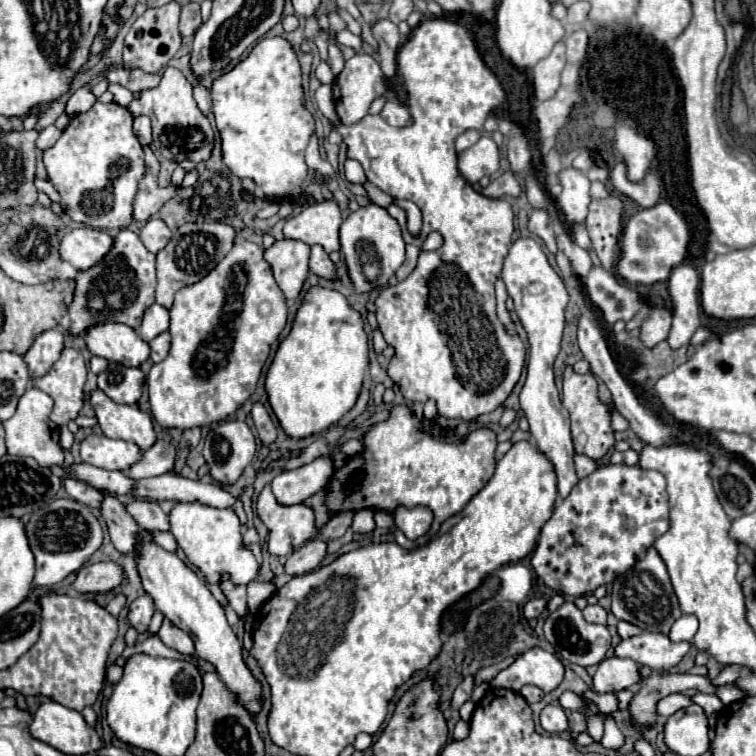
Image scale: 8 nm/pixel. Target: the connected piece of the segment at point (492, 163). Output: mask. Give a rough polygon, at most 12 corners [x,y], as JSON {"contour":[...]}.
{"contour":[[489,136],[459,154],[469,184],[499,170],[499,148]]}

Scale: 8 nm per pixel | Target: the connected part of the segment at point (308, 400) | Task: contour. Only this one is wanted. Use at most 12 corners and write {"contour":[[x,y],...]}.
{"contour":[[311,286],[265,378],[305,438],[355,406],[363,316]]}

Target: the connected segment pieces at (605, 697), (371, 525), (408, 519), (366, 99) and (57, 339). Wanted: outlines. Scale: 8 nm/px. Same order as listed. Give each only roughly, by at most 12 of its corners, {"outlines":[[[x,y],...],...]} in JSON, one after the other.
{"outlines":[[[588,688],[583,697],[599,706],[601,714],[609,714],[619,706],[617,694],[598,694]],[[359,510],[353,516],[353,532],[369,534],[375,530],[371,510]],[[427,506],[397,508],[395,524],[415,540],[429,532],[433,512]],[[373,56],[347,60],[333,84],[341,124],[389,90]],[[41,332],[23,356],[31,380],[43,376],[59,360],[65,334]]]}

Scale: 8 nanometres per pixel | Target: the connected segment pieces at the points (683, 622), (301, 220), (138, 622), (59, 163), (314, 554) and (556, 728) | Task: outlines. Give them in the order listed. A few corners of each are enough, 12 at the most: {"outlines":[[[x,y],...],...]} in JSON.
{"outlines":[[[683,616],[671,626],[671,642],[693,640],[697,618]],[[335,198],[287,218],[285,238],[339,250]],[[151,596],[129,604],[129,624],[145,634],[155,612]],[[115,102],[43,152],[73,222],[121,230],[145,154]],[[309,540],[287,556],[291,576],[315,570],[325,556],[325,542]],[[549,704],[539,722],[549,734],[567,730],[563,708]]]}

